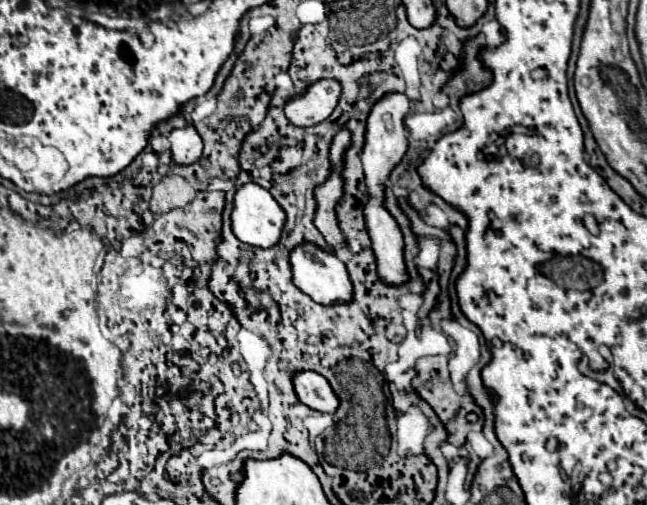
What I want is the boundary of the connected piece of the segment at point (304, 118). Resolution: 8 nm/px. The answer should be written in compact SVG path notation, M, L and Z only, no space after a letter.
M317 80L299 96L285 102L285 116L295 126L315 126L323 122L337 106L341 86L337 80Z

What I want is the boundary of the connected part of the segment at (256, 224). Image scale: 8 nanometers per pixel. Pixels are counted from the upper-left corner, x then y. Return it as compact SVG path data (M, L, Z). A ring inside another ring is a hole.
M249 182L249 184L243 184L235 192L233 210L231 210L231 228L233 228L233 234L241 242L251 244L251 246L259 246L259 248L271 248L279 242L283 222L285 222L285 212L273 200L273 196L265 188L261 188L259 184Z

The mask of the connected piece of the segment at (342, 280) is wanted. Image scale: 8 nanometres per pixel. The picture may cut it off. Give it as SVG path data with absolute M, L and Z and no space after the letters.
M303 242L301 246L295 246L289 254L289 264L291 264L291 278L293 284L311 296L319 304L337 304L337 302L347 302L351 300L351 280L347 274L345 264L327 250L321 250L319 246L313 246L313 242Z

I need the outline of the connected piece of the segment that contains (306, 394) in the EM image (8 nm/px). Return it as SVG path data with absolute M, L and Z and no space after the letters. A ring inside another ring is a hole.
M301 370L301 372L293 374L293 388L295 388L297 398L313 410L333 414L339 406L339 400L333 394L329 382L317 372Z

